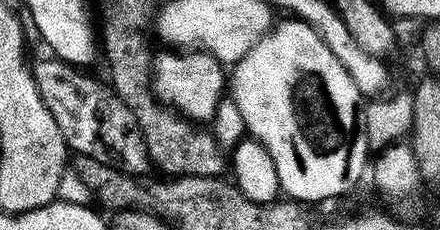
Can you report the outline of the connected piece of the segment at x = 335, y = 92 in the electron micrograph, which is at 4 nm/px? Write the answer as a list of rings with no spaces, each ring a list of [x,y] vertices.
[[[299,19],[288,20],[292,21],[273,24],[245,57],[235,62],[230,99],[242,115],[245,130],[270,151],[281,190],[300,203],[328,201],[350,192],[366,173],[366,142],[357,135],[362,117],[361,86],[354,83],[312,26]]]

